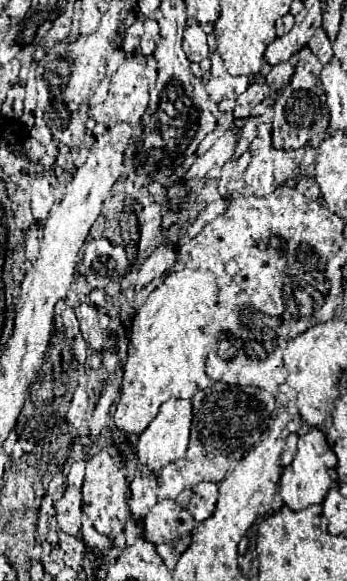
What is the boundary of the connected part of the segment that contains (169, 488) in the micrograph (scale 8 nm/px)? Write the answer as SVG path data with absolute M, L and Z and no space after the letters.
M213 381L205 389L199 389L191 399L191 409L191 443L187 447L185 457L157 471L159 497L175 499L183 489L191 489L203 479L221 481L237 465L237 461L241 461L251 449L255 449L267 439L271 411L273 417L277 415L275 401L267 391L235 383L229 385L225 381Z

